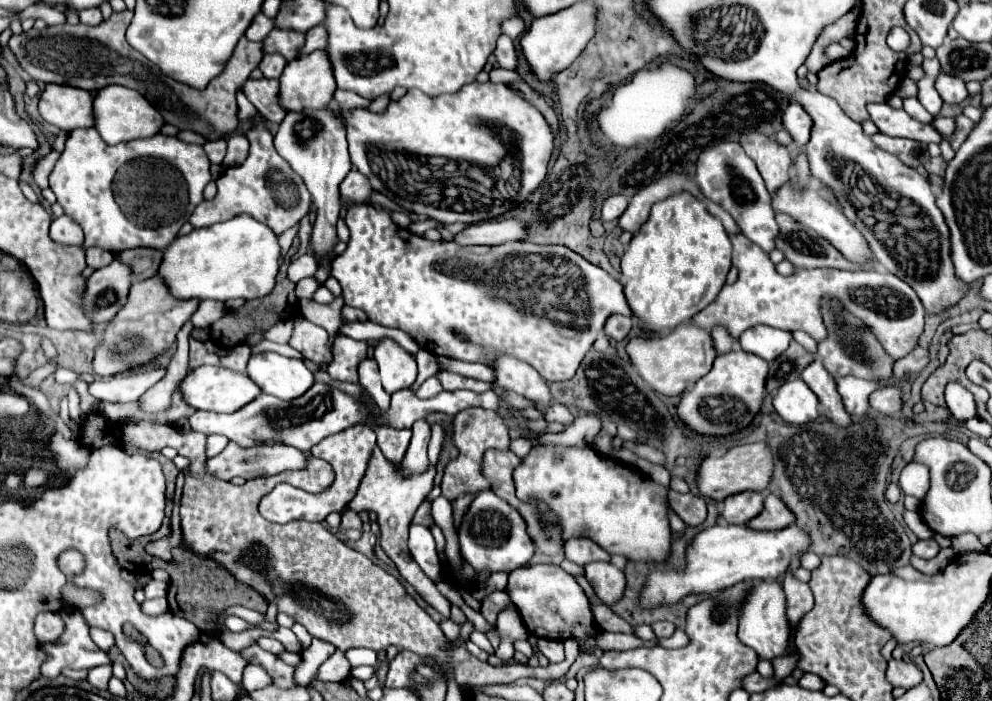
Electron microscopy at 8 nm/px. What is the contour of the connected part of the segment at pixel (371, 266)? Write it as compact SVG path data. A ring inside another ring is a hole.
M357 205L357 207L351 207L347 211L347 227L349 227L349 243L347 243L347 249L333 259L331 267L331 275L341 283L343 287L343 297L345 297L345 303L351 305L351 307L357 307L361 311L367 313L369 321L373 323L379 323L383 327L397 327L405 333L409 333L421 347L425 347L425 351L433 353L433 355L445 355L445 357L455 357L455 359L463 359L463 361L479 361L479 363L485 363L485 357L481 357L481 349L499 349L499 353L511 353L515 357L521 357L525 363L533 365L539 375L545 379L545 381L567 381L575 375L581 359L585 357L585 353L591 349L591 345L595 343L599 331L603 329L605 321L615 315L615 313L623 313L631 319L633 317L633 311L629 309L627 305L627 299L623 295L623 285L613 279L607 271L591 265L589 261L585 261L583 257L579 257L575 251L563 247L563 245L535 245L535 243L525 243L525 241L509 241L509 243L501 243L501 245L475 245L475 247L461 247L461 245L455 245L455 243L437 243L437 241L427 241L419 235L413 235L409 233L407 229L395 225L391 221L391 215L385 211L385 209L379 209L375 205ZM457 331L465 331L467 337L461 339L457 335Z

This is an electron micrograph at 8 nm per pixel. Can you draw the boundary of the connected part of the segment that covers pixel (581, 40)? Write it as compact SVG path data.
M575 3L549 17L533 19L531 27L521 35L519 45L523 57L539 81L551 81L553 75L565 71L585 49L595 33L595 7L591 3Z

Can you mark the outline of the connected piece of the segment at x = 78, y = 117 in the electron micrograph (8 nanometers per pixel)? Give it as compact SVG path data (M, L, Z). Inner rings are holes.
M49 83L39 93L39 113L47 123L63 131L91 127L91 101L93 95L85 89Z

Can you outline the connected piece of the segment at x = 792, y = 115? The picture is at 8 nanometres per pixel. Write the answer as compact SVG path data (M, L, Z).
M791 103L783 111L781 121L783 121L783 129L793 137L793 143L797 147L803 147L809 141L809 131L811 131L813 121L811 121L811 117L805 113L805 109L801 105Z

